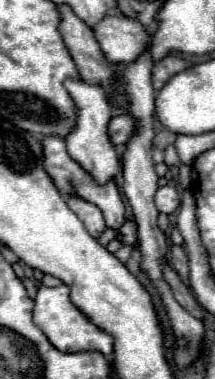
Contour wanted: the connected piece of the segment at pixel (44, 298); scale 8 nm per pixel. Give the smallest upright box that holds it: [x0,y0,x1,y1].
[34,285,114,357]

